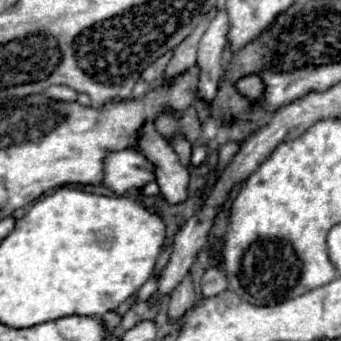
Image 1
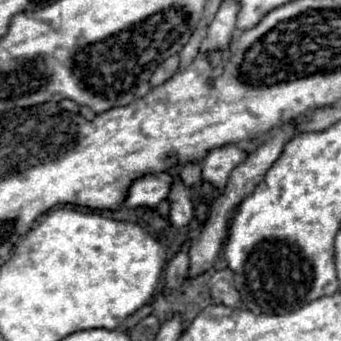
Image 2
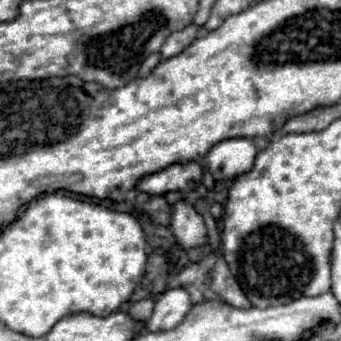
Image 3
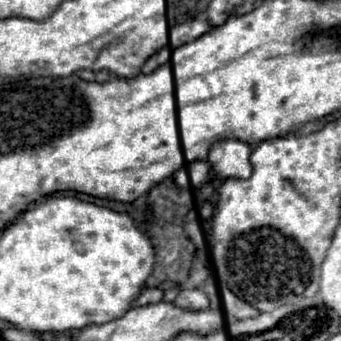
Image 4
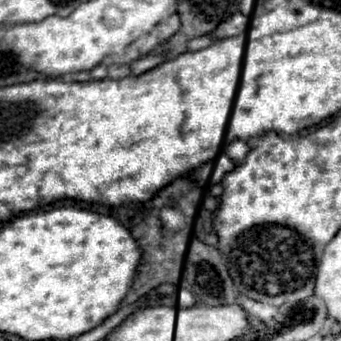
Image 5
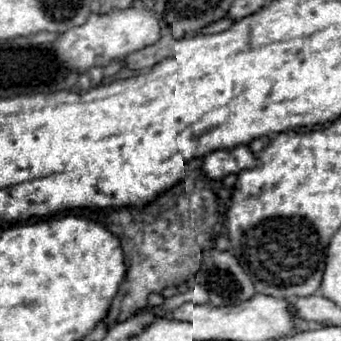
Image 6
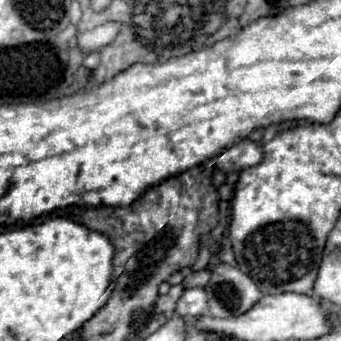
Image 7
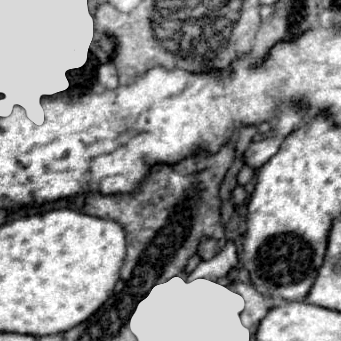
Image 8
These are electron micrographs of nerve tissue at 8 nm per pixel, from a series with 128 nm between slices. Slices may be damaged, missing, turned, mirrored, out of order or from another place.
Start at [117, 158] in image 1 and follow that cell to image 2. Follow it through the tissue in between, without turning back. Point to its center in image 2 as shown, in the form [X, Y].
[150, 190]

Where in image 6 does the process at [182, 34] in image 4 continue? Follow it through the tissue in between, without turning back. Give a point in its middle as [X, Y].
[246, 4]

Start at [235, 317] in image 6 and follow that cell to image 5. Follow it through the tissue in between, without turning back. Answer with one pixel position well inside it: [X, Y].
[149, 331]

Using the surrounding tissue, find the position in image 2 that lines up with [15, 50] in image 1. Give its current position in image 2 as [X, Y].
[12, 70]

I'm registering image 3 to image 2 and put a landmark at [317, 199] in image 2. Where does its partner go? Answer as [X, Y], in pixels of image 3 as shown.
[314, 192]

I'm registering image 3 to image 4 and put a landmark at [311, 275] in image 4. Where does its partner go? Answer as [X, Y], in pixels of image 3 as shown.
[319, 273]

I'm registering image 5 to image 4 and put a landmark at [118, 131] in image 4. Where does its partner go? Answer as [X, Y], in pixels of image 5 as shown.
[110, 135]

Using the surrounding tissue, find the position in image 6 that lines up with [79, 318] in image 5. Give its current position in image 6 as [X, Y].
[72, 326]

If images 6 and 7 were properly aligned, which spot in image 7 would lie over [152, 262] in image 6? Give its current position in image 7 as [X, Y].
[149, 251]

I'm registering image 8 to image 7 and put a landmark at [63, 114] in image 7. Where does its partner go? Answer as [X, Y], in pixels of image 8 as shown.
[82, 103]

